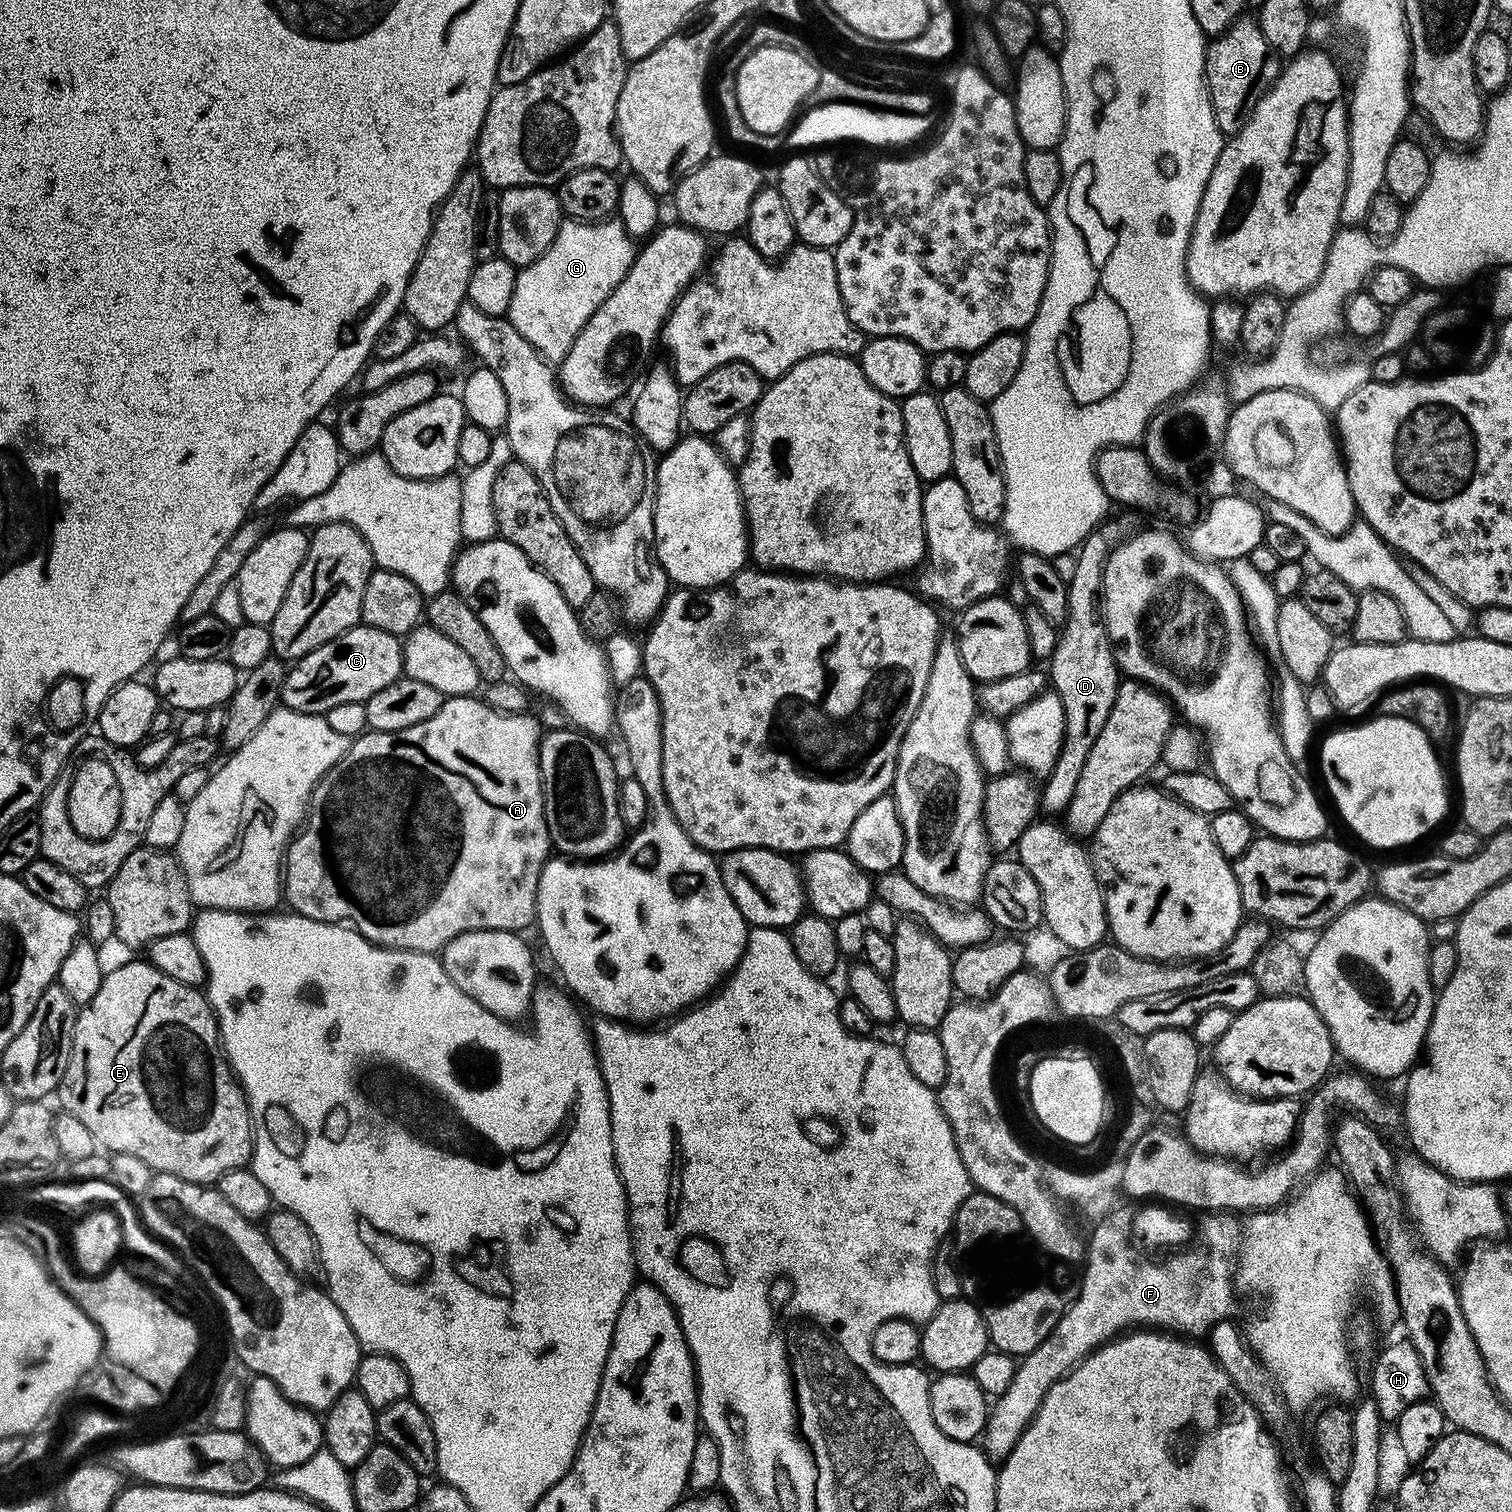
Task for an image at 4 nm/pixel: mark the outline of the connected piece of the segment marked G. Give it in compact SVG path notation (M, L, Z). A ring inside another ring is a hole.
M571 218L561 221L559 232L554 242L547 248L546 254L517 271L515 290L511 295L506 318L531 345L534 345L544 359L549 363L558 364L564 360L565 354L573 345L574 338L584 328L585 322L589 320L594 310L629 272L638 251L637 245L634 244L633 237L618 218L594 223Z

